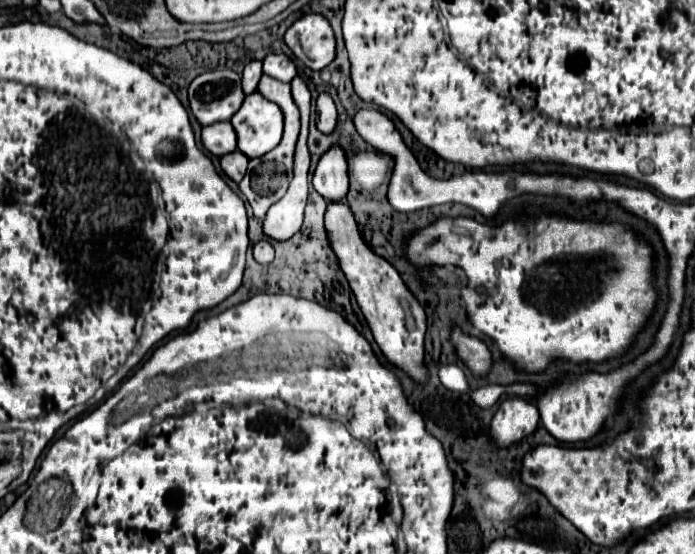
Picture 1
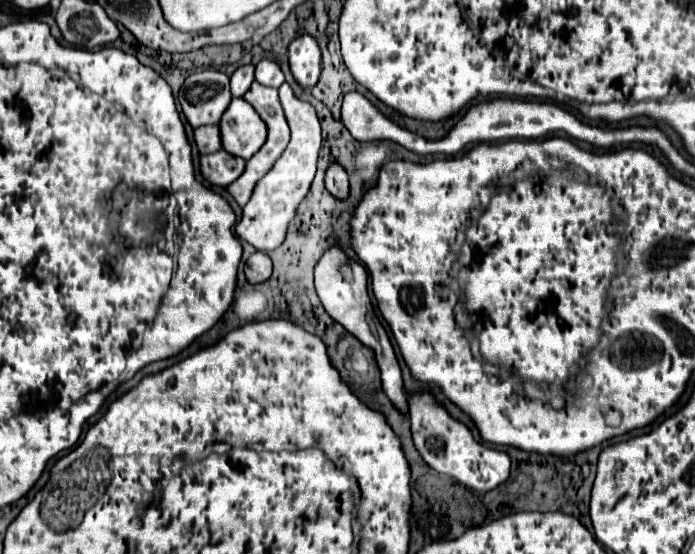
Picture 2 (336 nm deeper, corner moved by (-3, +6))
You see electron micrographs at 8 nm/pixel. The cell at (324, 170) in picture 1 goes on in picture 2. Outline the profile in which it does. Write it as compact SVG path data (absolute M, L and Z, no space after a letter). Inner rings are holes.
M331 244L323 252L321 260L315 266L315 290L317 290L317 296L323 304L323 308L327 310L327 314L375 352L375 360L377 360L379 370L381 370L385 394L403 414L407 414L407 398L405 398L405 390L403 390L401 368L399 368L399 362L395 358L391 340L389 340L385 328L381 326L379 318L373 312L369 292L367 292L367 270L365 270L365 266L355 262L355 260L349 260L347 252L339 244Z

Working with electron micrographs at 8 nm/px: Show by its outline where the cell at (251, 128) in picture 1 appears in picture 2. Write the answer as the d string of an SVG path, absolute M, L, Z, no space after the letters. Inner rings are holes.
M233 98L225 110L221 122L221 142L223 148L233 154L249 160L267 140L267 126L251 104L243 98Z

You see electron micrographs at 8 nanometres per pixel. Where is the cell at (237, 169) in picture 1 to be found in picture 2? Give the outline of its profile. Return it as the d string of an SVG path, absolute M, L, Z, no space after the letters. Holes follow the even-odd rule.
M225 150L201 156L201 174L205 180L217 186L229 186L245 170L245 160L237 158Z

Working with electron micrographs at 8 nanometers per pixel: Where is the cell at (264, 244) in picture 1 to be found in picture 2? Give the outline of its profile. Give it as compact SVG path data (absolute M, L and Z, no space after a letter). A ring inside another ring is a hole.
M255 252L249 256L245 264L245 276L251 284L259 284L271 276L271 268L273 268L271 258L265 252Z

